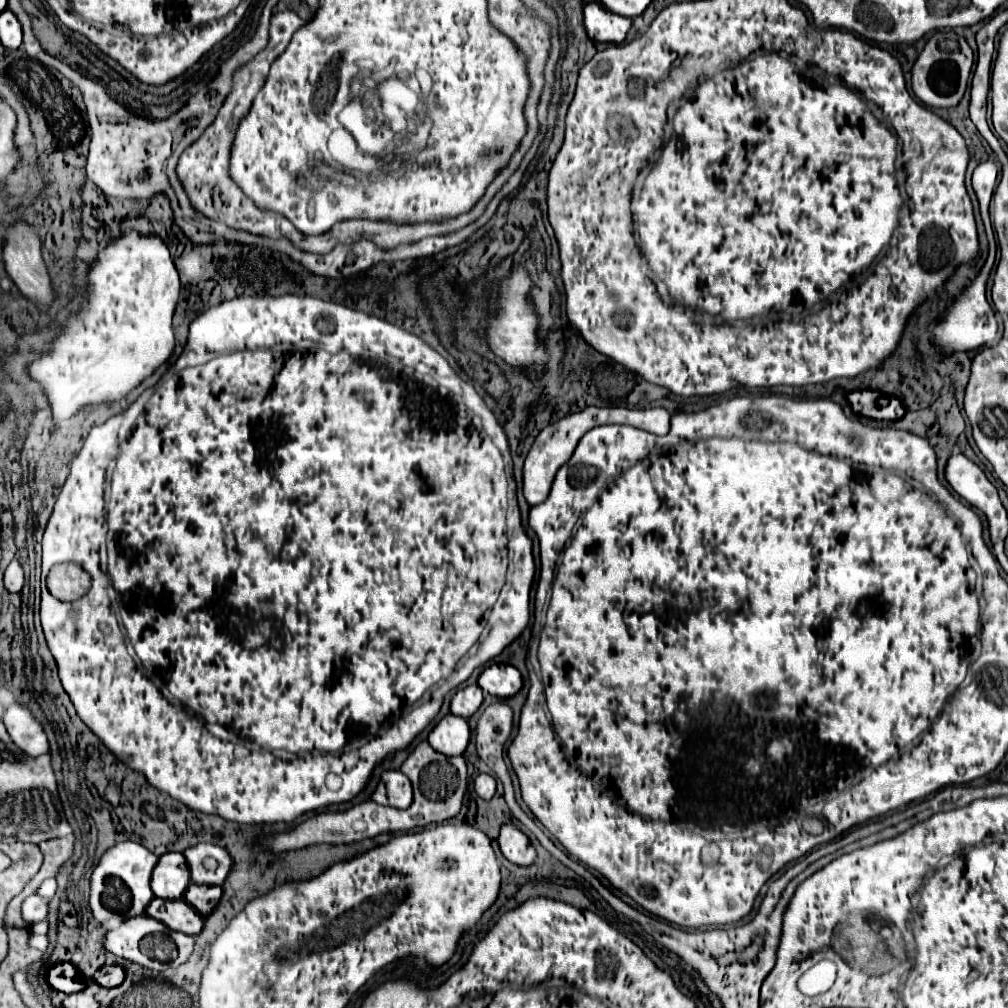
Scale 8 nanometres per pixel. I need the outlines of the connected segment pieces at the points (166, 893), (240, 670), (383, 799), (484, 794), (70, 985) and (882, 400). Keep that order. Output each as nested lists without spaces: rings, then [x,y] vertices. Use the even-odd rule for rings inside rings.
[[[167,852],[159,858],[153,876],[151,888],[157,898],[183,898],[187,886],[191,882],[191,872],[187,868],[187,860],[179,852]]]
[[[286,294],[286,295],[283,295],[283,296],[279,296],[279,297],[276,297],[276,296],[262,296],[262,297],[252,297],[252,296],[244,296],[244,295],[242,295],[242,296],[238,296],[238,297],[235,297],[235,298],[233,298],[233,299],[232,299],[232,300],[227,300],[227,302],[221,302],[221,304],[219,304],[219,306],[215,306],[215,308],[209,308],[209,310],[207,310],[207,312],[203,312],[203,314],[199,314],[199,316],[197,316],[197,318],[195,318],[195,320],[193,320],[193,322],[191,322],[191,326],[189,326],[189,338],[191,338],[191,340],[189,340],[189,338],[187,338],[187,344],[185,344],[185,350],[183,350],[183,354],[181,354],[181,356],[179,356],[179,358],[177,358],[177,362],[175,362],[175,364],[173,364],[173,368],[171,368],[171,370],[169,370],[169,372],[167,372],[167,374],[165,374],[165,376],[163,376],[163,380],[161,380],[161,384],[159,384],[159,386],[157,386],[157,388],[155,388],[155,392],[153,392],[153,388],[150,388],[150,389],[147,389],[147,390],[145,390],[145,391],[144,391],[144,392],[143,392],[143,393],[142,393],[142,394],[141,394],[141,395],[140,395],[140,396],[139,396],[139,397],[138,397],[138,399],[137,399],[137,400],[136,400],[136,401],[135,401],[135,402],[133,402],[133,403],[132,403],[132,404],[131,404],[131,405],[130,405],[130,406],[129,406],[129,407],[128,407],[128,408],[127,408],[127,409],[126,409],[126,410],[125,410],[125,411],[123,411],[123,412],[121,412],[121,413],[119,413],[119,414],[117,414],[117,415],[115,415],[115,416],[113,416],[113,417],[111,417],[111,418],[109,418],[109,419],[108,419],[108,420],[107,420],[107,422],[105,422],[105,424],[101,424],[101,426],[95,426],[95,428],[93,428],[93,430],[91,430],[91,432],[89,432],[89,436],[87,436],[87,440],[85,440],[85,444],[83,444],[83,448],[81,448],[81,450],[79,450],[79,454],[77,454],[77,456],[75,456],[75,460],[73,460],[73,462],[71,462],[71,472],[69,472],[69,476],[67,476],[67,480],[65,480],[65,484],[63,484],[63,488],[61,488],[61,492],[59,492],[59,496],[57,496],[57,502],[55,502],[55,506],[53,506],[53,514],[51,514],[51,518],[49,518],[49,522],[47,522],[47,528],[45,528],[45,534],[43,534],[43,574],[41,574],[41,624],[43,624],[43,632],[45,632],[45,640],[47,640],[47,644],[49,644],[49,650],[51,650],[51,654],[53,654],[53,658],[55,658],[55,662],[57,662],[57,666],[59,666],[59,678],[61,678],[61,682],[63,682],[63,688],[65,688],[65,692],[67,692],[67,694],[69,694],[69,698],[71,698],[71,702],[73,702],[73,706],[75,706],[75,710],[77,710],[77,714],[79,714],[79,718],[81,718],[81,720],[83,720],[83,722],[85,722],[85,724],[87,724],[87,726],[89,726],[89,730],[91,730],[91,732],[93,732],[93,734],[95,734],[95,736],[97,736],[97,738],[99,738],[99,740],[101,740],[101,742],[103,742],[103,744],[105,744],[105,746],[107,746],[107,748],[109,748],[109,750],[111,750],[111,752],[113,752],[113,754],[115,754],[115,758],[117,758],[117,760],[121,760],[121,762],[123,762],[123,764],[125,764],[125,766],[129,766],[129,768],[131,768],[131,770],[135,770],[135,772],[139,772],[139,774],[143,774],[143,776],[145,776],[145,780],[147,780],[147,784],[149,784],[149,786],[153,786],[153,788],[157,788],[157,790],[159,790],[159,792],[167,792],[167,794],[169,794],[169,796],[171,796],[171,798],[173,798],[173,800],[179,800],[179,802],[181,802],[181,804],[187,804],[187,808],[191,808],[191,810],[195,810],[195,812],[203,812],[203,814],[215,814],[215,816],[219,816],[219,818],[223,818],[223,820],[229,820],[229,822],[237,822],[237,824],[277,824],[277,822],[283,822],[283,824],[291,824],[291,822],[295,822],[295,820],[297,820],[297,818],[299,818],[299,816],[303,816],[303,814],[309,814],[309,812],[315,812],[315,810],[319,810],[319,808],[325,808],[325,806],[331,806],[331,804],[343,804],[343,802],[349,802],[349,800],[353,800],[353,798],[355,798],[355,796],[357,796],[357,794],[359,794],[359,792],[363,792],[363,790],[365,790],[365,788],[367,788],[367,786],[365,786],[365,784],[369,784],[369,780],[371,780],[371,774],[373,774],[373,770],[375,770],[375,766],[377,766],[377,764],[381,764],[381,762],[383,762],[383,760],[387,760],[387,758],[389,758],[389,756],[393,756],[393,754],[373,754],[373,752],[399,752],[399,750],[405,750],[405,748],[407,748],[407,746],[409,746],[409,744],[411,744],[411,742],[413,742],[413,740],[415,740],[415,736],[417,736],[417,734],[419,734],[419,732],[421,732],[421,730],[423,730],[423,728],[427,728],[427,726],[429,726],[429,722],[431,722],[431,720],[433,720],[433,718],[435,718],[435,716],[437,716],[437,714],[439,714],[439,710],[441,710],[441,704],[443,704],[443,698],[445,698],[445,696],[446,696],[446,695],[447,695],[447,694],[448,694],[448,693],[449,693],[449,692],[451,692],[451,690],[453,690],[453,688],[457,688],[457,687],[458,687],[458,686],[459,686],[459,685],[460,685],[460,684],[463,684],[463,682],[465,682],[465,680],[467,680],[467,678],[469,678],[469,676],[471,676],[471,674],[473,674],[473,671],[474,671],[474,670],[475,670],[475,669],[476,669],[476,668],[478,668],[478,667],[481,667],[481,666],[485,666],[485,665],[486,665],[486,662],[489,662],[489,660],[493,660],[493,658],[495,658],[495,656],[499,656],[499,654],[501,654],[501,652],[503,652],[503,650],[505,650],[505,648],[507,648],[507,646],[509,646],[509,644],[511,644],[511,642],[513,642],[513,640],[517,640],[517,638],[519,638],[519,636],[521,636],[521,634],[523,634],[523,630],[525,630],[525,626],[527,626],[527,622],[529,622],[529,616],[531,616],[531,612],[529,612],[529,592],[531,592],[531,584],[533,584],[533,576],[535,576],[535,562],[533,562],[533,550],[531,550],[531,546],[533,546],[533,544],[531,544],[531,538],[529,538],[529,536],[527,536],[527,532],[525,532],[525,530],[524,530],[524,528],[523,528],[523,522],[521,522],[521,514],[519,514],[519,506],[518,506],[518,504],[517,504],[517,496],[515,496],[515,480],[513,480],[513,478],[509,478],[509,512],[507,512],[507,476],[503,476],[503,458],[501,458],[501,452],[502,452],[502,451],[503,451],[503,452],[504,452],[504,453],[503,453],[503,456],[504,456],[504,457],[505,457],[505,454],[510,454],[510,453],[507,453],[507,451],[509,451],[509,450],[507,450],[507,448],[505,448],[505,450],[501,450],[501,448],[497,448],[497,446],[495,446],[495,444],[493,444],[493,440],[491,440],[491,438],[489,438],[489,436],[487,436],[487,432],[485,432],[485,430],[483,430],[483,424],[481,424],[481,419],[482,419],[482,417],[483,417],[483,414],[487,414],[487,410],[490,410],[490,409],[489,409],[489,408],[488,408],[488,407],[487,407],[487,406],[486,406],[486,404],[485,404],[485,402],[484,402],[484,400],[483,400],[483,399],[482,399],[482,397],[481,397],[481,396],[480,396],[480,395],[479,395],[479,394],[478,394],[478,393],[477,393],[477,392],[476,392],[476,390],[475,390],[475,389],[474,389],[474,388],[473,388],[473,387],[472,387],[472,386],[467,386],[467,384],[466,384],[466,382],[465,382],[465,381],[464,381],[464,380],[461,380],[461,378],[459,378],[459,374],[457,374],[457,372],[455,372],[455,371],[454,371],[454,370],[453,370],[453,369],[452,369],[452,367],[451,367],[451,366],[450,366],[450,365],[449,365],[449,363],[448,363],[448,361],[447,361],[447,360],[445,360],[445,358],[443,358],[443,356],[441,356],[441,354],[439,354],[439,352],[437,352],[437,350],[433,350],[433,348],[431,348],[431,346],[429,346],[429,344],[425,344],[425,340],[423,340],[423,338],[419,338],[419,336],[415,336],[415,334],[413,334],[413,332],[409,332],[409,330],[405,330],[405,328],[399,328],[399,326],[395,326],[395,324],[387,324],[387,322],[385,322],[385,320],[383,320],[383,318],[377,318],[377,316],[369,316],[369,322],[371,322],[371,326],[369,326],[369,324],[365,324],[365,316],[369,316],[369,314],[365,314],[365,312],[361,312],[361,310],[353,310],[353,308],[349,308],[349,306],[343,306],[343,304],[335,304],[335,302],[325,302],[325,300],[319,300],[319,298],[311,298],[311,296],[303,296],[303,298],[301,298],[301,296],[298,296],[298,295],[294,295],[294,294]],[[355,330],[357,330],[357,332],[361,332],[361,334],[357,334],[357,338],[355,338],[355,336],[353,336],[353,332],[355,332]],[[119,435],[122,435],[122,437],[123,437],[123,436],[124,436],[124,437],[125,437],[125,436],[126,436],[126,437],[129,437],[129,438],[127,438],[127,440],[123,440],[123,442],[121,442],[121,446],[119,446],[119,440],[117,440],[117,438],[120,438],[120,437],[119,437]],[[115,454],[117,454],[117,464],[115,464],[115,470],[113,470],[113,478],[111,478],[111,500],[109,500],[109,510],[107,510],[107,528],[109,528],[109,530],[107,530],[107,550],[109,550],[109,558],[107,558],[107,578],[105,578],[105,572],[103,572],[103,570],[101,570],[101,564],[100,564],[100,559],[99,559],[99,548],[100,548],[100,546],[101,546],[101,543],[102,543],[102,541],[105,541],[105,536],[106,536],[106,530],[105,530],[105,528],[104,528],[104,526],[105,526],[105,502],[107,502],[107,500],[108,500],[108,498],[109,498],[109,497],[107,497],[107,498],[106,498],[106,497],[105,497],[105,491],[106,491],[106,490],[107,490],[107,489],[104,489],[104,486],[105,486],[105,482],[106,482],[106,471],[107,471],[107,469],[108,469],[108,465],[109,465],[109,466],[110,466],[110,464],[109,464],[109,462],[110,462],[110,463],[112,463],[112,462],[113,462],[113,461],[114,461],[114,460],[115,460]],[[59,562],[75,562],[75,564],[79,564],[79,566],[83,566],[83,570],[85,570],[85,572],[89,572],[89,576],[91,576],[91,590],[89,590],[89,592],[87,592],[87,594],[85,594],[85,596],[83,596],[83,598],[79,598],[79,600],[75,600],[75,602],[57,602],[57,598],[55,598],[55,596],[53,596],[53,594],[51,594],[51,592],[49,592],[49,590],[47,590],[47,582],[45,582],[45,580],[47,580],[47,574],[49,574],[49,570],[51,570],[51,568],[53,568],[53,564],[59,564]],[[107,580],[109,580],[109,584],[111,584],[111,586],[113,586],[113,588],[115,588],[115,592],[117,592],[117,594],[119,594],[119,596],[121,596],[121,598],[119,598],[119,608],[121,608],[121,620],[123,620],[123,626],[125,626],[125,630],[127,630],[127,636],[129,636],[129,640],[131,640],[131,644],[133,644],[133,648],[135,648],[135,654],[137,654],[137,656],[139,656],[139,660],[141,660],[141,664],[159,664],[159,666],[161,666],[161,664],[165,664],[165,666],[163,666],[163,668],[165,668],[165,680],[167,680],[167,682],[165,682],[165,686],[167,686],[167,688],[171,688],[171,692],[173,692],[173,696],[175,696],[175,698],[177,698],[177,700],[179,700],[179,704],[177,704],[177,706],[171,706],[171,704],[167,704],[167,700],[165,700],[165,698],[163,698],[163,694],[161,694],[161,692],[159,692],[159,688],[157,688],[157,686],[155,686],[155,684],[153,684],[153,682],[151,682],[151,680],[150,680],[150,679],[148,679],[148,677],[147,677],[147,676],[146,676],[146,675],[144,675],[144,673],[143,673],[143,672],[142,672],[142,669],[141,669],[141,668],[140,668],[140,666],[138,666],[138,665],[137,665],[137,664],[136,664],[136,663],[135,663],[135,660],[133,660],[133,658],[131,658],[131,656],[129,656],[129,652],[127,652],[127,648],[125,648],[125,636],[123,636],[123,630],[121,630],[121,628],[119,628],[119,622],[117,622],[117,618],[115,618],[115,614],[113,614],[113,610],[111,610],[111,606],[109,606],[109,598],[107,598],[107,588],[109,588],[109,584],[107,584]],[[491,606],[493,606],[493,607],[492,607],[492,609],[491,609],[491,611],[490,611],[490,614],[489,614],[489,616],[488,616],[488,618],[487,618],[487,620],[485,620],[485,616],[483,616],[483,614],[485,614],[485,612],[487,612],[487,610],[489,610],[489,608],[491,608]],[[441,680],[447,680],[447,681],[446,681],[446,682],[445,682],[445,683],[443,683],[443,684],[440,684],[440,685],[439,685],[439,686],[438,686],[438,687],[435,687],[435,688],[434,688],[434,689],[433,689],[433,690],[432,690],[432,693],[433,693],[433,696],[431,696],[431,698],[430,698],[430,699],[429,699],[429,702],[426,702],[426,703],[425,703],[425,705],[426,705],[426,706],[425,706],[425,705],[422,705],[422,706],[418,706],[418,707],[416,707],[416,708],[415,708],[415,709],[414,709],[414,710],[413,710],[413,711],[412,711],[412,712],[411,712],[411,714],[406,714],[406,715],[402,715],[402,716],[401,716],[401,712],[403,712],[403,706],[405,706],[405,704],[409,704],[409,706],[413,706],[413,704],[415,704],[415,702],[417,702],[417,700],[421,700],[421,698],[423,698],[423,696],[425,696],[425,694],[427,694],[427,692],[429,692],[429,690],[431,690],[431,688],[433,688],[433,686],[435,686],[435,684],[439,684],[439,682],[441,682]],[[205,724],[219,724],[219,726],[223,726],[223,728],[227,728],[227,730],[235,730],[235,732],[237,732],[237,734],[239,734],[239,736],[243,736],[243,738],[245,738],[245,740],[247,740],[247,742],[251,742],[251,744],[255,744],[255,746],[257,746],[257,748],[255,748],[255,750],[267,750],[267,752],[255,752],[255,750],[249,750],[249,748],[247,748],[247,746],[241,746],[241,744],[225,744],[225,742],[221,742],[221,740],[219,740],[219,738],[215,738],[215,736],[213,736],[213,734],[211,734],[211,732],[209,732],[209,730],[207,730],[207,728],[205,728]],[[273,750],[285,750],[285,752],[289,752],[289,754],[295,754],[295,756],[297,756],[297,758],[293,758],[293,760],[289,760],[289,762],[287,762],[287,760],[277,760],[277,758],[275,758],[275,756],[273,756]],[[311,752],[325,752],[325,754],[327,754],[327,758],[311,758]],[[327,774],[335,774],[335,776],[339,776],[339,778],[341,778],[341,780],[343,780],[343,784],[341,784],[341,788],[339,788],[339,790],[327,790],[327,788],[325,788],[325,776],[327,776]]]
[[[386,770],[371,799],[377,804],[393,806],[393,808],[409,808],[413,802],[411,782],[399,770]]]
[[[479,774],[475,778],[475,792],[483,800],[491,800],[493,794],[495,794],[495,778],[491,774]]]
[[[63,962],[63,964],[55,964],[49,972],[47,972],[47,980],[55,990],[61,990],[65,994],[73,994],[73,992],[81,992],[87,988],[87,982],[83,982],[83,974],[77,970],[75,964],[71,962]]]
[[[853,390],[847,400],[853,410],[873,420],[899,420],[905,414],[905,406],[895,396],[885,396],[877,390]]]

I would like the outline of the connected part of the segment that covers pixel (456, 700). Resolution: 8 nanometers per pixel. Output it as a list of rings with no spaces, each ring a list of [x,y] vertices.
[[[479,686],[461,688],[451,700],[451,714],[461,718],[471,718],[483,704],[483,690]]]

